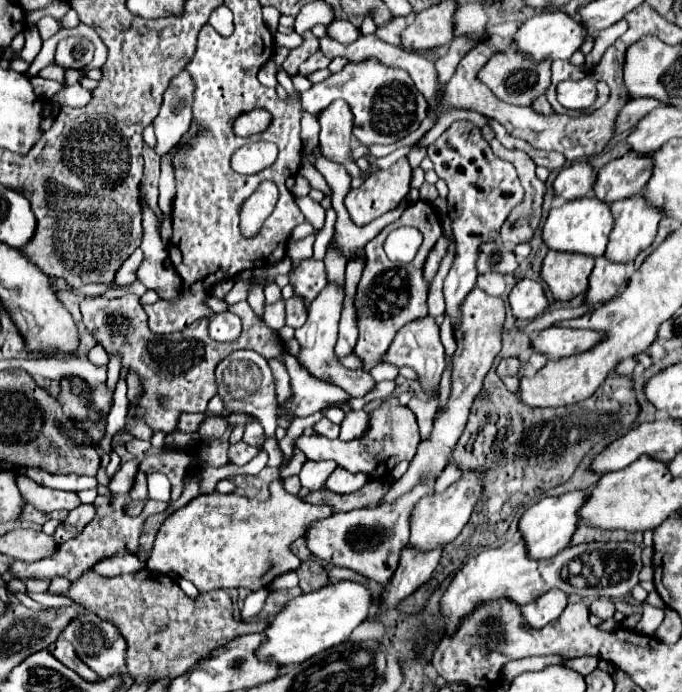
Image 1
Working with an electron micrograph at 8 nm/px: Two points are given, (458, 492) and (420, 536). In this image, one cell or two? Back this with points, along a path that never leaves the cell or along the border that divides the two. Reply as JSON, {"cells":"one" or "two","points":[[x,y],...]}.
{"cells":"one","points":[[441,514]]}

